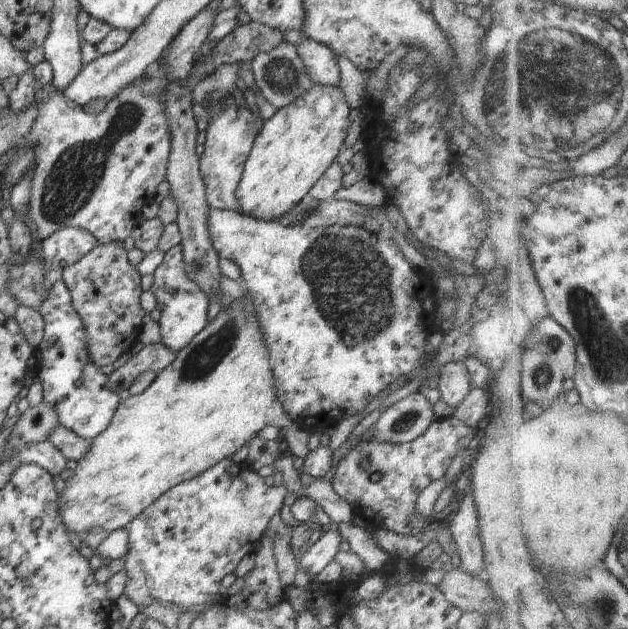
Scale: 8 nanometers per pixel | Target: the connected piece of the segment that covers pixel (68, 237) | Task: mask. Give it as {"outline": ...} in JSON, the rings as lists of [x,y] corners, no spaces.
{"outline":[[[72,226],[59,229],[43,240],[38,251],[45,264],[45,289],[48,290],[53,283],[62,279],[65,267],[74,265],[98,244],[97,239],[89,231]]]}

